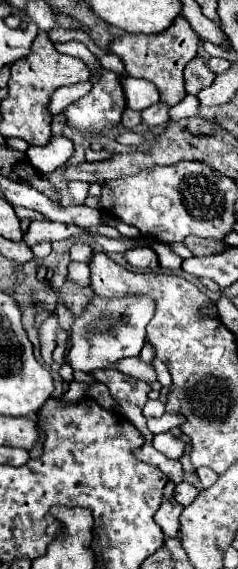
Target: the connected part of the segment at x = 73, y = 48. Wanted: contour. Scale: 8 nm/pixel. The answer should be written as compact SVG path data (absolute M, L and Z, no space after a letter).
M58 43L56 49L60 53L66 53L66 55L72 55L72 57L80 57L84 59L92 69L98 69L98 59L94 57L94 53L90 53L90 49L84 45L84 43Z

